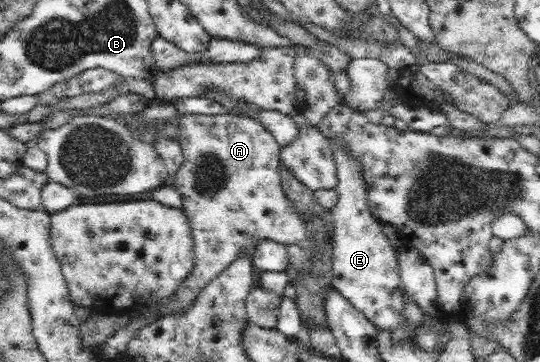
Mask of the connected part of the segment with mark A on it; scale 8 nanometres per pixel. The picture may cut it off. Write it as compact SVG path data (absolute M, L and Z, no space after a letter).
M188 113L187 115L181 115L175 122L176 124L176 138L180 142L183 151L183 164L180 165L173 180L170 183L179 190L182 202L182 211L187 215L191 230L192 239L194 240L194 269L190 272L190 275L177 287L177 290L172 296L169 296L164 300L165 306L163 306L163 316L167 314L175 314L180 310L187 308L194 298L206 288L207 284L211 282L219 273L226 270L231 266L233 262L237 262L241 256L249 255L251 248L254 248L261 239L274 240L280 244L285 244L289 247L303 248L309 255L317 255L318 251L326 246L326 242L329 242L329 238L333 237L333 216L331 209L320 208L314 215L305 215L305 213L298 212L297 207L286 195L286 192L282 189L282 182L279 174L279 162L280 162L280 144L275 140L275 137L271 132L267 131L267 128L260 126L255 122L255 119L248 117L247 115L238 114L205 114L205 113Z

